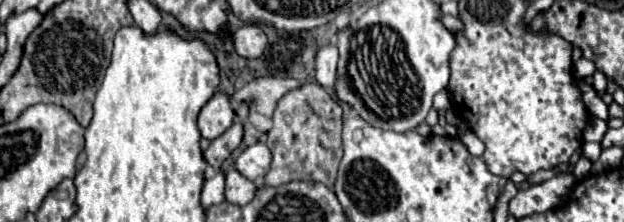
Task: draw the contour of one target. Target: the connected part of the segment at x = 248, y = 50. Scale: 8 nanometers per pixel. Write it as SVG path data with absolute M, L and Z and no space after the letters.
M245 24L233 34L233 44L235 44L235 52L239 56L251 60L251 58L259 58L265 52L267 36L259 26Z

